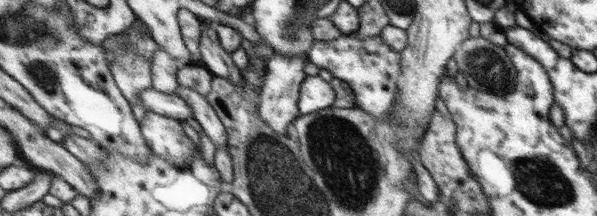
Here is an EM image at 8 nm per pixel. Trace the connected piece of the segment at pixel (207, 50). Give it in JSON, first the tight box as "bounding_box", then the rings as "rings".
{"bounding_box":[200,20,244,85],"rings":[[[202,20],[201,30],[200,53],[206,69],[215,77],[228,79],[231,82],[236,82],[237,85],[241,85],[244,76],[235,66],[232,53],[227,52],[221,46],[213,25]]]}

